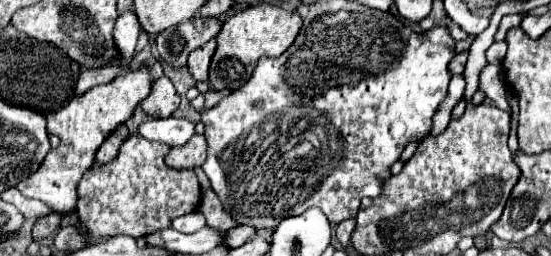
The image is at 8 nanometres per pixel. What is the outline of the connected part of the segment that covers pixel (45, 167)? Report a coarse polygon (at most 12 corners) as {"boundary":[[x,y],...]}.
{"boundary":[[127,71],[49,113],[61,139],[17,185],[57,213],[97,149],[149,95],[149,71]]}

